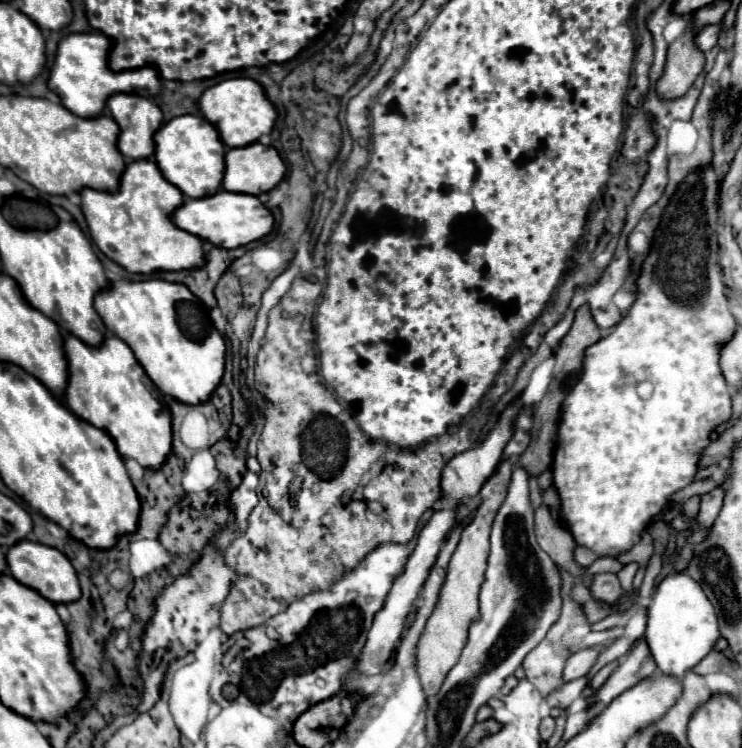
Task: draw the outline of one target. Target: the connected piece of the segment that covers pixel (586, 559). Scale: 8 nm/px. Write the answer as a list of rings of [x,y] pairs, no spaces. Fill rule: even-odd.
[[[577,547],[575,549],[575,561],[581,565],[581,567],[589,567],[593,561],[597,559],[597,555],[585,547]]]

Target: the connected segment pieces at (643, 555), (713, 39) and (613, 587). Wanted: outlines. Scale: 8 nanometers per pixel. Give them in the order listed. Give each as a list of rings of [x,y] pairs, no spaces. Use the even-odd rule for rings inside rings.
[[[645,533],[643,539],[641,539],[641,543],[635,545],[629,553],[623,553],[623,555],[619,557],[619,561],[621,561],[621,563],[631,563],[631,561],[635,561],[635,563],[639,563],[641,567],[645,567],[651,555],[653,555],[653,539],[651,539],[649,533]]]
[[[721,23],[705,25],[705,27],[697,33],[697,47],[699,47],[701,51],[709,51],[713,45],[717,45],[719,33],[721,33]]]
[[[601,573],[601,575],[595,575],[595,581],[593,581],[593,587],[591,587],[591,595],[595,599],[603,599],[607,603],[613,603],[621,597],[621,585],[619,585],[619,579],[611,573]]]

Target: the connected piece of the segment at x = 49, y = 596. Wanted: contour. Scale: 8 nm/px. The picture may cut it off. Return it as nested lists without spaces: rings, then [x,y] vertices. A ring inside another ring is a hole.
[[[27,539],[19,541],[7,551],[7,565],[11,575],[19,583],[23,583],[25,587],[31,587],[33,591],[39,591],[39,595],[43,595],[51,603],[73,603],[81,597],[81,589],[79,589],[79,581],[73,565],[61,551],[53,547],[33,543]]]

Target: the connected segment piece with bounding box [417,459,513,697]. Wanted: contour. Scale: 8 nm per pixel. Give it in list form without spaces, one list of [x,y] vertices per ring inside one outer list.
[[[511,459],[501,461],[497,471],[485,481],[485,485],[481,487],[481,505],[473,517],[473,521],[463,529],[461,533],[461,541],[457,545],[457,551],[451,557],[449,563],[449,571],[447,571],[447,579],[445,585],[441,589],[439,595],[439,603],[433,611],[433,615],[427,621],[427,627],[419,639],[417,645],[417,675],[419,681],[423,685],[423,691],[427,697],[433,697],[439,693],[439,687],[443,685],[443,679],[447,677],[447,671],[451,671],[451,667],[455,667],[455,663],[459,661],[459,655],[463,651],[463,643],[467,643],[467,631],[469,625],[479,619],[479,589],[483,583],[483,575],[487,569],[487,555],[489,555],[489,533],[491,533],[491,525],[493,519],[503,503],[503,499],[507,497],[507,487],[511,481],[511,473],[513,473],[513,463]]]

